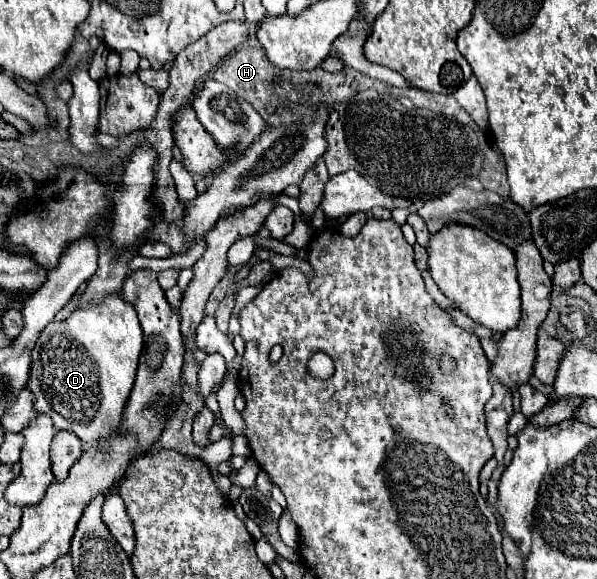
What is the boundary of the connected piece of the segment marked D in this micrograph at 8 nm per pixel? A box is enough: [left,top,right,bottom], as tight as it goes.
[27,295,143,447]

